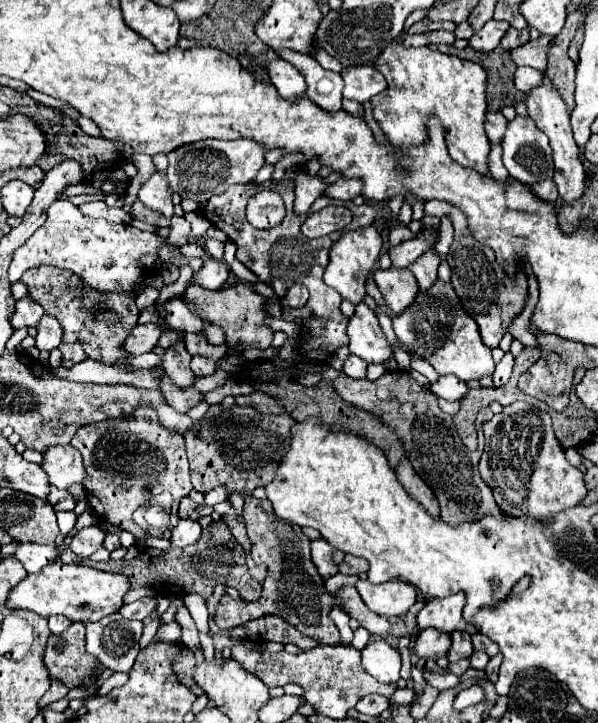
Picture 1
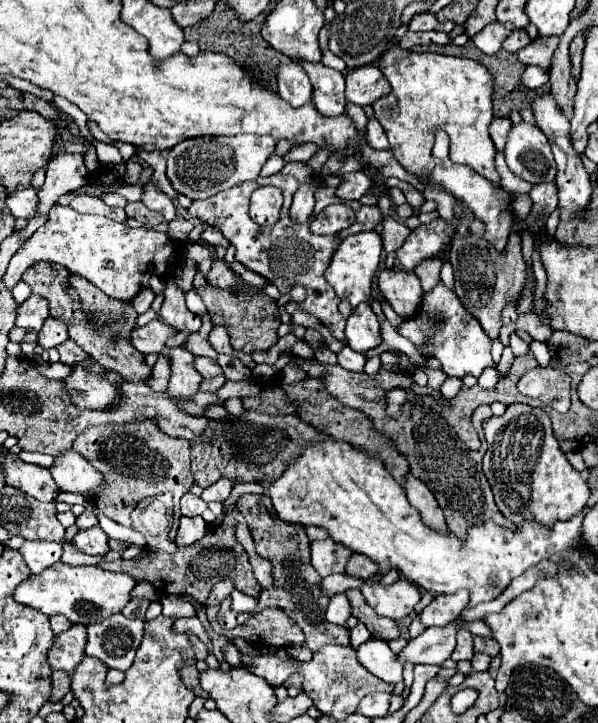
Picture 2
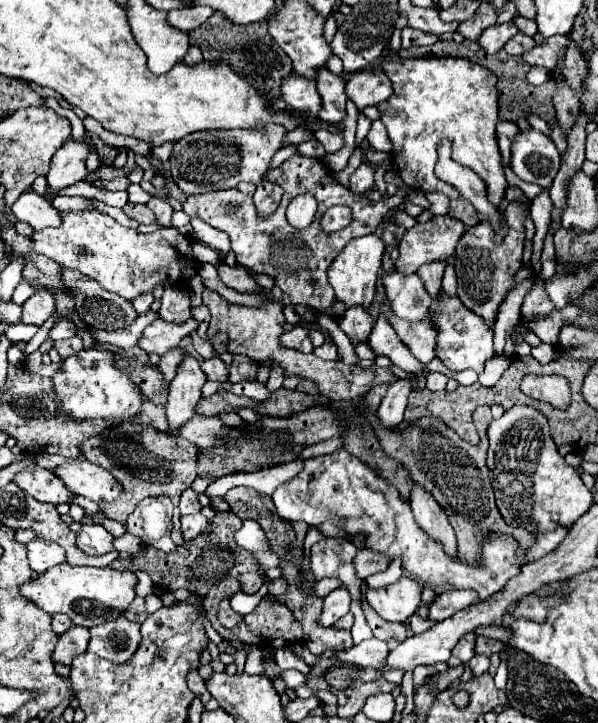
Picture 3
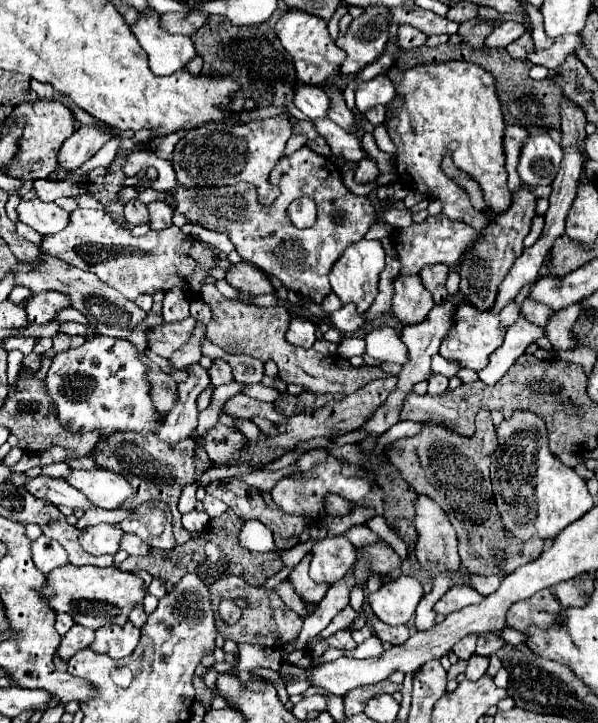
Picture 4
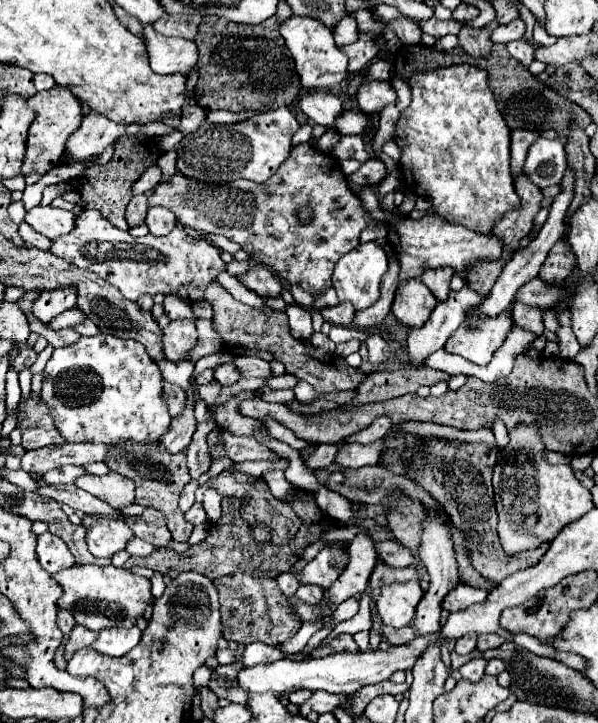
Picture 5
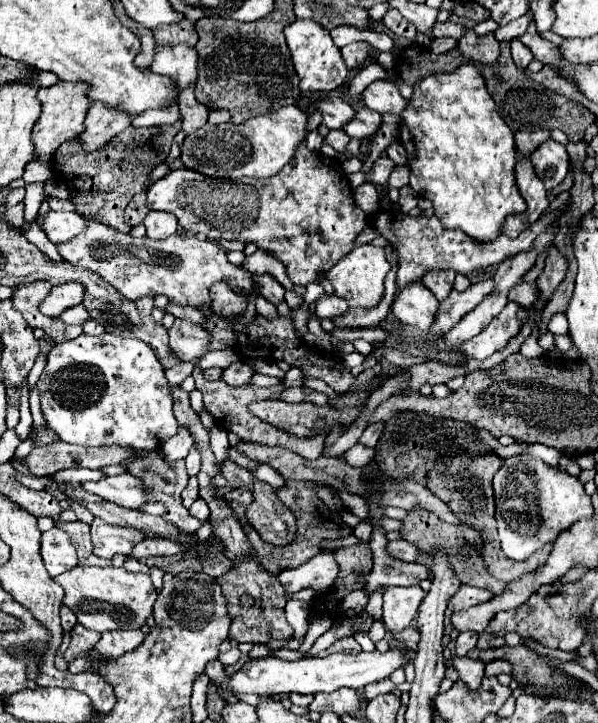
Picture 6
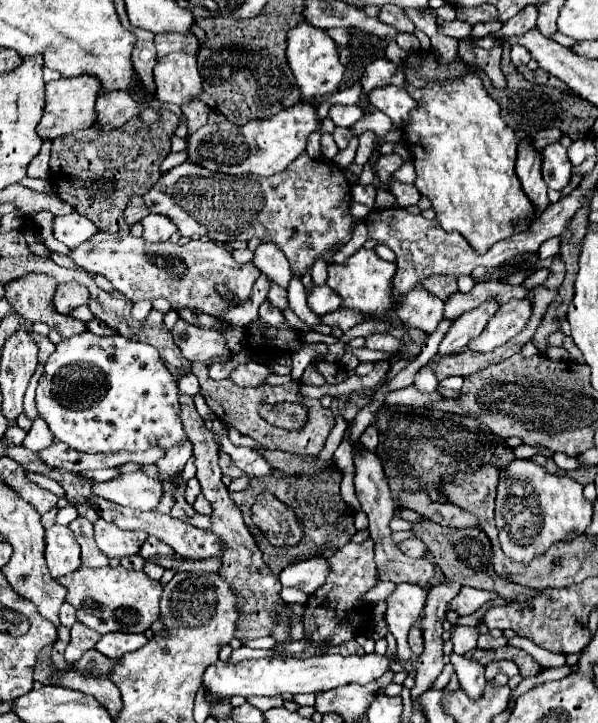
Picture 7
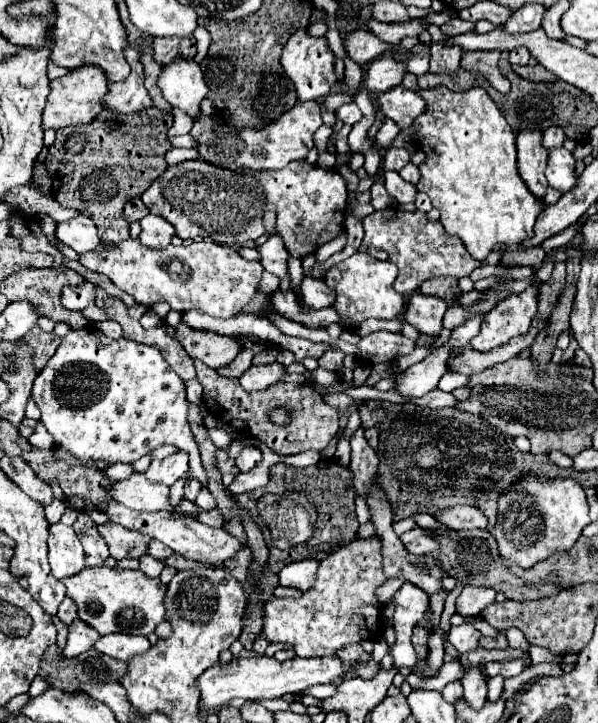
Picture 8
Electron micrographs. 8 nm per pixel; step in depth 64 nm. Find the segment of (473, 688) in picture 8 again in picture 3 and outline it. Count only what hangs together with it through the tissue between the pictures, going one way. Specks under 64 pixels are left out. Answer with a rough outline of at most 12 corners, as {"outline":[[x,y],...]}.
{"outline":[[474,654],[470,668],[474,676],[480,676],[488,670],[490,658]]}

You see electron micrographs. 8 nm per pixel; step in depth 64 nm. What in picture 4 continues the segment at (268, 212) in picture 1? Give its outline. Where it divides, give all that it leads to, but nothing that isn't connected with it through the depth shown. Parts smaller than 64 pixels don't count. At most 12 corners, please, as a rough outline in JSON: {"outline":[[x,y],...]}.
{"outline":[[284,116],[202,124],[172,152],[184,188],[268,182],[292,136]]}

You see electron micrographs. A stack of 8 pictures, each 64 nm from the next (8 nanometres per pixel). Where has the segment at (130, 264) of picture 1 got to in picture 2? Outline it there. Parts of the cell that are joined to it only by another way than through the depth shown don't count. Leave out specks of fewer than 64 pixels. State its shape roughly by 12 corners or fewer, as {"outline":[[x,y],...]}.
{"outline":[[70,206],[50,208],[12,256],[14,288],[54,262],[112,298],[168,274],[180,246]]}

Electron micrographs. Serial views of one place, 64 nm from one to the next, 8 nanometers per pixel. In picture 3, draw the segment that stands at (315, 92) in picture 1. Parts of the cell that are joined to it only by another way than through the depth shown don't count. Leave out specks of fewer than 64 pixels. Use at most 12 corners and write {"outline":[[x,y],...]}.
{"outline":[[326,66],[318,70],[322,94],[318,118],[340,124],[346,118],[344,78]]}

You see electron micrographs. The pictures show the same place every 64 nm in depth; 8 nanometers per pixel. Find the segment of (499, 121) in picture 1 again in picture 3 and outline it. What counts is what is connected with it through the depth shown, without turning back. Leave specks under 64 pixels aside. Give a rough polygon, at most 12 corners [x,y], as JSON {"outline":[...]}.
{"outline":[[498,122],[496,138],[502,162],[510,164],[510,144],[518,126]]}

